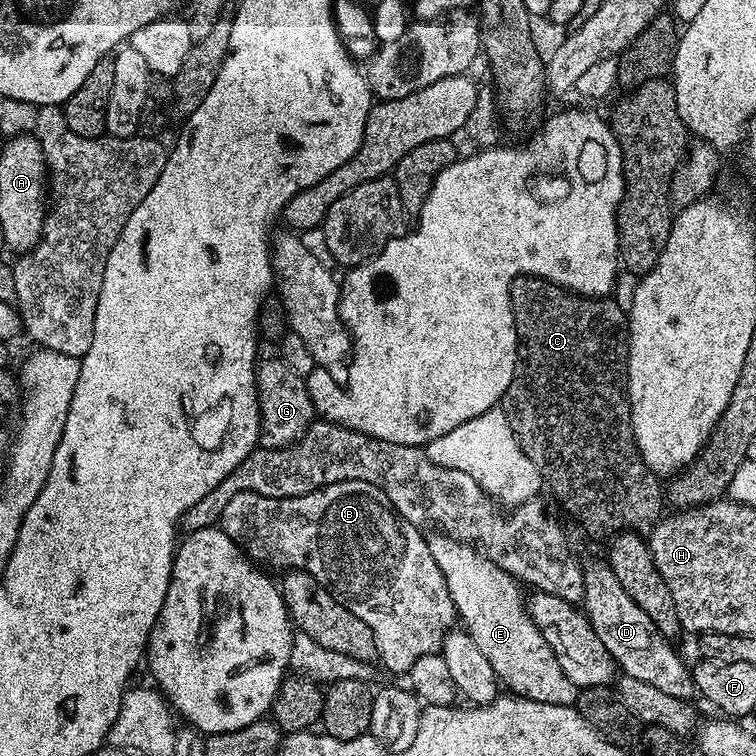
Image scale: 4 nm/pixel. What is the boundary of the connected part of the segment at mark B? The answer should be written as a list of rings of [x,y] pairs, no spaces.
[[[343,480],[322,486],[310,494],[290,498],[239,492],[226,502],[218,527],[237,546],[245,549],[253,561],[269,564],[264,565],[269,569],[297,568],[333,592],[355,616],[370,626],[379,663],[384,663],[392,672],[407,674],[418,658],[439,653],[445,636],[457,623],[456,607],[450,598],[446,578],[442,578],[442,570],[438,570],[438,562],[434,562],[429,537],[424,537],[427,535],[409,520],[403,520],[390,498],[386,498],[382,489],[370,482]]]

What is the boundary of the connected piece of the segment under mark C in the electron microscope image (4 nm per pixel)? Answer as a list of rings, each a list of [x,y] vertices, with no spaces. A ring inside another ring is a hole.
[[[521,274],[512,279],[508,291],[512,299],[512,313],[516,323],[516,369],[514,378],[510,378],[510,386],[506,390],[502,407],[506,414],[506,422],[510,422],[510,430],[514,430],[516,441],[520,448],[534,462],[540,471],[541,481],[560,499],[560,504],[572,516],[580,519],[580,524],[592,536],[611,538],[620,532],[647,533],[661,519],[666,508],[666,492],[662,487],[661,477],[651,472],[642,458],[636,445],[634,430],[632,429],[632,415],[628,401],[628,321],[626,313],[616,305],[612,298],[593,298],[590,296],[577,296],[575,292],[561,288],[550,280],[543,280],[541,276]]]

